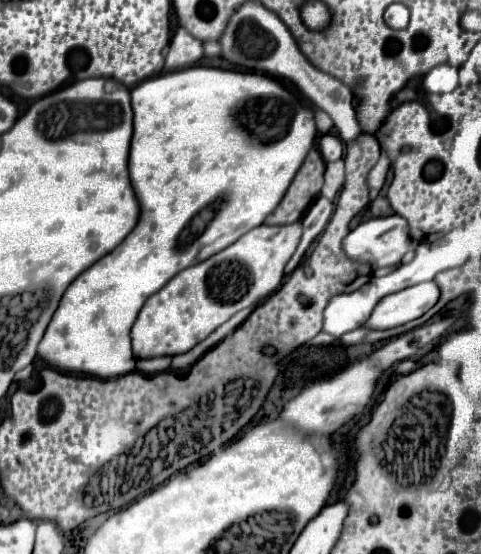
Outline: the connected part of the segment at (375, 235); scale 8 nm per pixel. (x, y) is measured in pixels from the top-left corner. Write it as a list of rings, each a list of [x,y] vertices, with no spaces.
[[[392,214],[392,216],[386,216],[386,218],[372,218],[372,220],[366,220],[366,222],[358,224],[342,240],[342,248],[348,254],[348,258],[352,258],[356,262],[370,264],[372,268],[374,266],[386,268],[386,266],[398,266],[402,256],[412,248],[412,242],[410,242],[406,220],[398,214]]]

